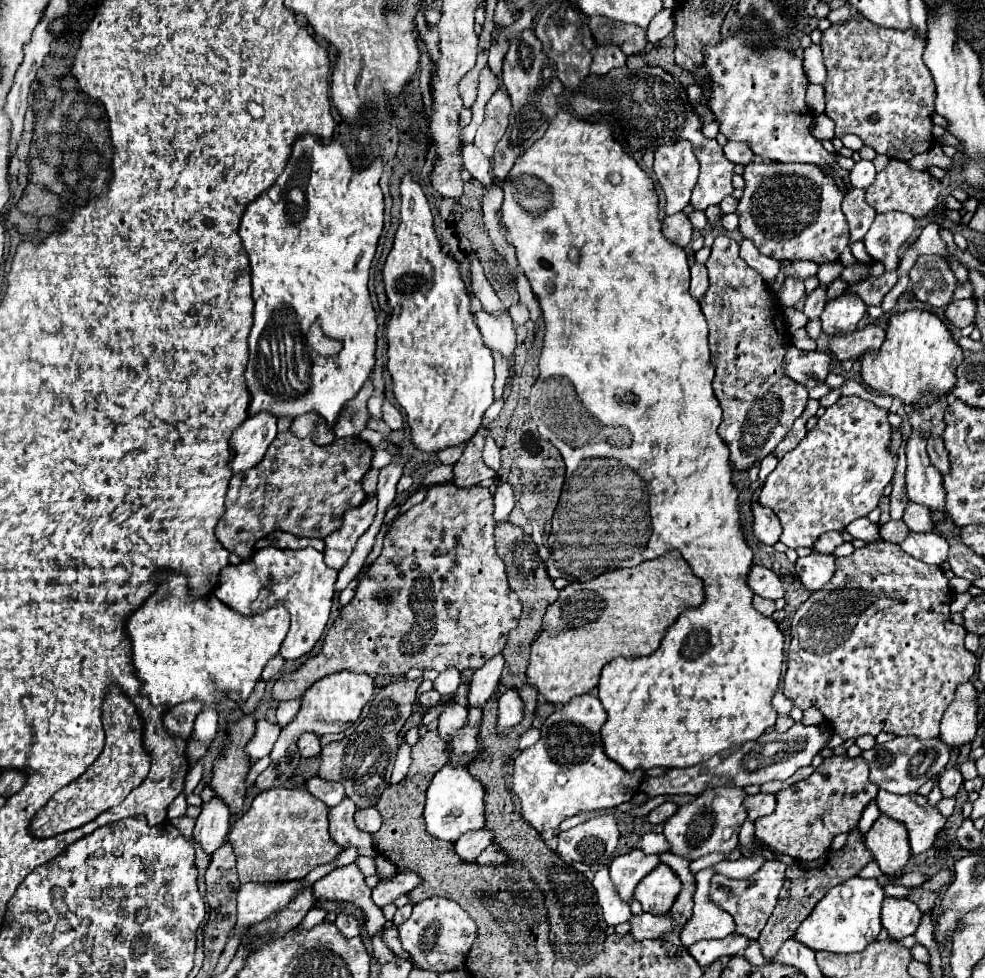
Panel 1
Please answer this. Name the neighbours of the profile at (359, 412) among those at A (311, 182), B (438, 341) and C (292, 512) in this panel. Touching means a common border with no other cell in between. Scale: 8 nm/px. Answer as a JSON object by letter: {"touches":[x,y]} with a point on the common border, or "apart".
{"A":{"touches":[348,401]},"B":"apart","C":{"touches":[346,436]}}

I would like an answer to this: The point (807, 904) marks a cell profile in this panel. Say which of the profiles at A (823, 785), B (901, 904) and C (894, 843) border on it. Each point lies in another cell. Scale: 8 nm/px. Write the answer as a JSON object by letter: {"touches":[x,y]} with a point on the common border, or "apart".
{"A":{"touches":[814,859]},"B":"apart","C":{"touches":[868,848]}}

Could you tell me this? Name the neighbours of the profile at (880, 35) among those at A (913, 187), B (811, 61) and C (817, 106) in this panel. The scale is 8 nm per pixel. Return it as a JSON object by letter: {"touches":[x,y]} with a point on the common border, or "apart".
{"A":{"touches":[897,159]},"B":{"touches":[824,64]},"C":{"touches":[824,99]}}

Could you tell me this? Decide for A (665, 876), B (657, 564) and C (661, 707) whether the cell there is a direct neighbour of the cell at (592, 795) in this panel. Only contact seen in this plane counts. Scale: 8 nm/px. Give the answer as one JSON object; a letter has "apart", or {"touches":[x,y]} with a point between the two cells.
{"A":"apart","B":{"touches":[576,696]},"C":{"touches":[602,743]}}

